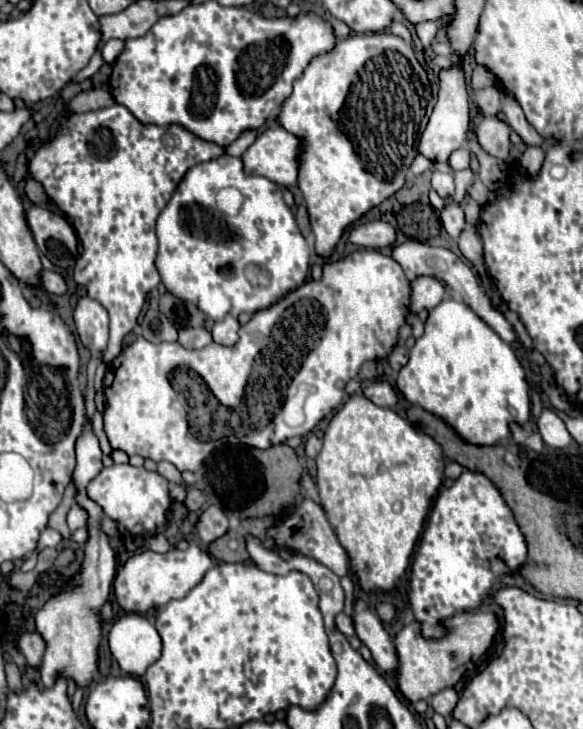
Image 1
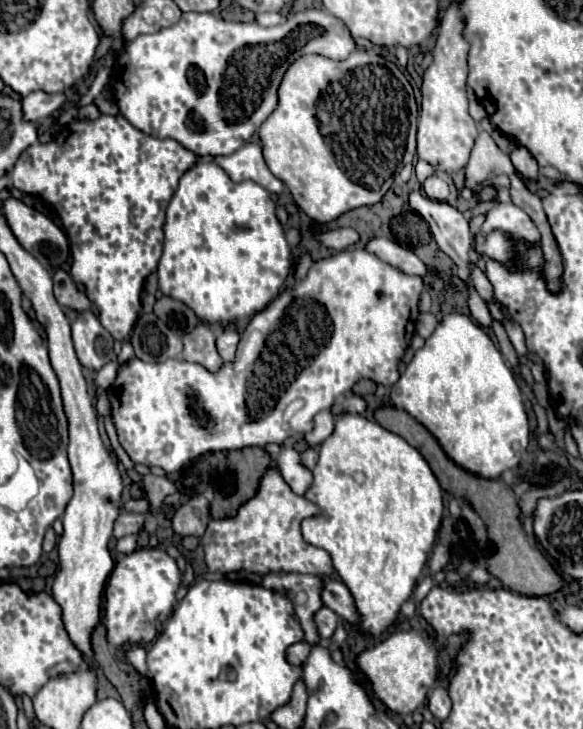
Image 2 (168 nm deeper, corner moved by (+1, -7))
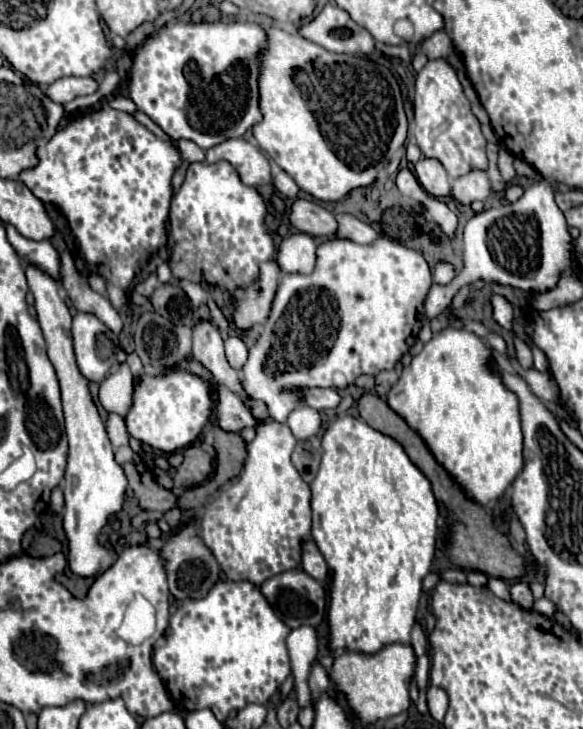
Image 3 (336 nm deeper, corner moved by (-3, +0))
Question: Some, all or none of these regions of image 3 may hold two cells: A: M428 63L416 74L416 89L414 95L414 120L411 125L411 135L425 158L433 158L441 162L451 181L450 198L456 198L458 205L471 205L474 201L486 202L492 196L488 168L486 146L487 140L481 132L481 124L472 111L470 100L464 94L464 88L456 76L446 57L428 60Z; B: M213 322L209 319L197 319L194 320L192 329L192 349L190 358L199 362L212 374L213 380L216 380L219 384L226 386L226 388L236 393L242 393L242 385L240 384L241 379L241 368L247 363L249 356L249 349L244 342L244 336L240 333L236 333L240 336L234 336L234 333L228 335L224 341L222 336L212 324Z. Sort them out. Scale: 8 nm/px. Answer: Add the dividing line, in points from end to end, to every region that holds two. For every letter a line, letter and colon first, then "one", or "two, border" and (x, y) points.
A: two, border (485, 170), (476, 167), (452, 180)
B: two, border (223, 341), (226, 360), (240, 371)

